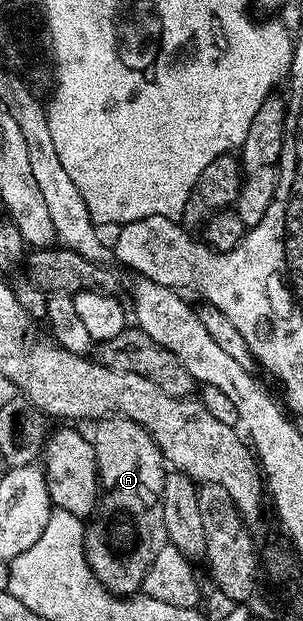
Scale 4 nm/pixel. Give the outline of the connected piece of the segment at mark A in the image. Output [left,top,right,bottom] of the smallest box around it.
[84,415,169,598]

